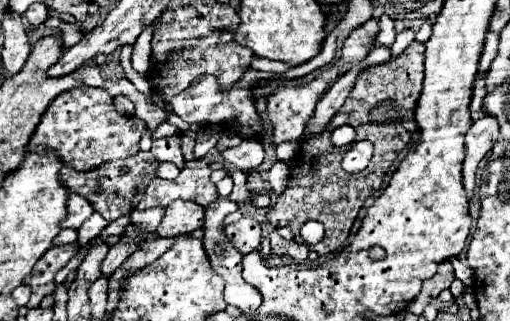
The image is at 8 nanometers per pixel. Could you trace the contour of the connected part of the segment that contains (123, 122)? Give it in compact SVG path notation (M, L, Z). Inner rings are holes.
M80 86L58 94L50 102L40 124L34 130L28 150L40 154L48 146L58 152L64 164L70 164L76 170L90 170L94 166L100 166L104 160L112 160L116 156L134 156L138 152L138 140L144 130L146 124L140 118L122 116L114 110L112 96L106 90Z

